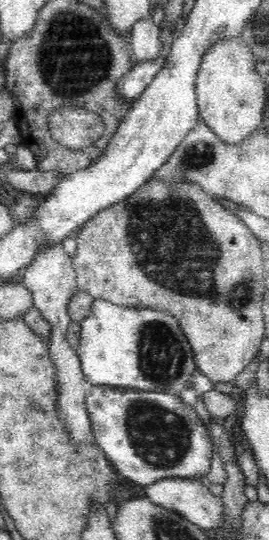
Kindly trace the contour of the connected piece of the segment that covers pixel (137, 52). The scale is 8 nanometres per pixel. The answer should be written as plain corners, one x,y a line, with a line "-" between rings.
141,18
130,27
130,36
127,38
133,52
135,62
157,57
160,46
159,27
150,18

